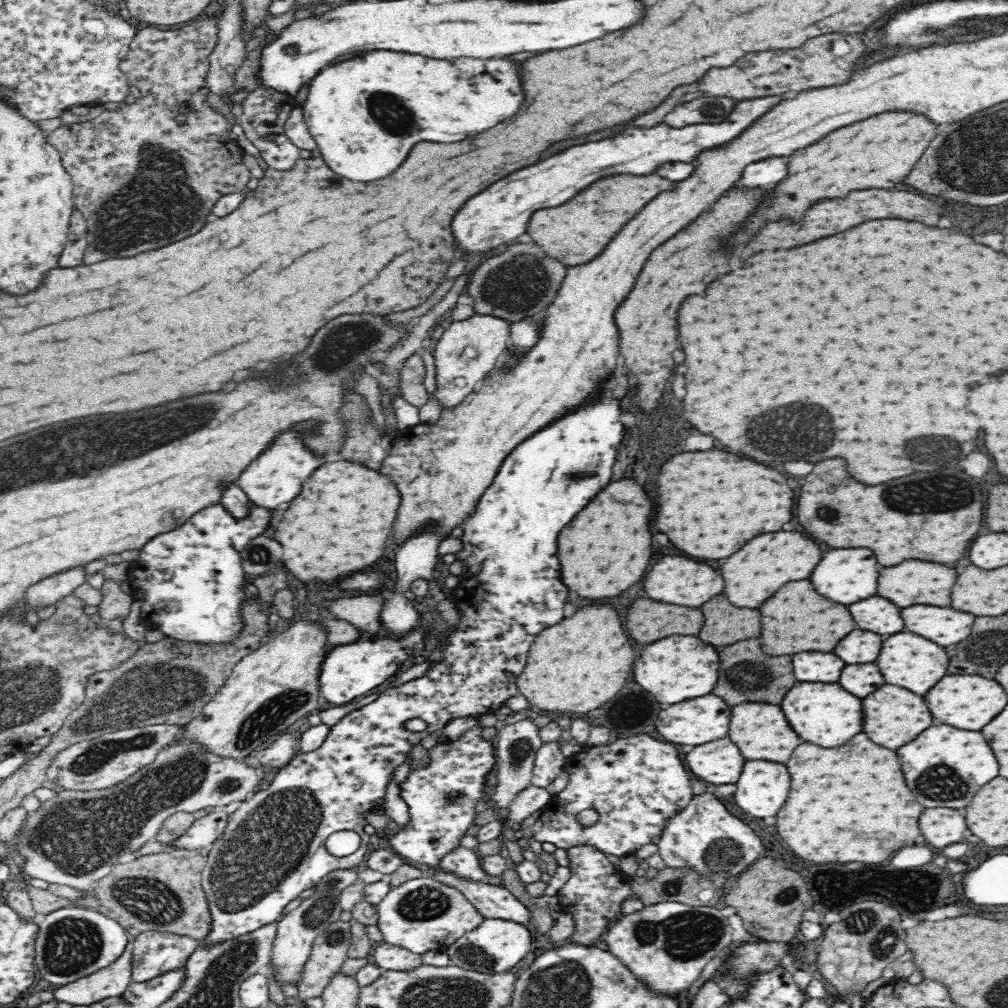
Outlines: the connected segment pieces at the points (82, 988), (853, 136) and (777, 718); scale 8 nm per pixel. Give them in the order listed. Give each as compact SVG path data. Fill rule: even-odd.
M128 942L124 952L108 966L84 978L69 982L53 991L60 1002L88 1005L104 998L120 997L132 980L133 943Z
M886 112L874 118L866 118L854 126L836 130L806 150L794 152L788 158L788 178L776 186L774 196L760 204L760 212L750 218L746 230L736 232L730 242L746 242L750 236L754 236L760 222L776 220L780 216L800 220L804 212L820 198L844 198L852 190L896 186L912 172L916 160L936 136L936 130L938 126L924 114Z
M746 702L742 706L734 706L728 734L746 760L774 760L786 764L794 748L800 744L800 738L786 722L782 708L764 702Z

